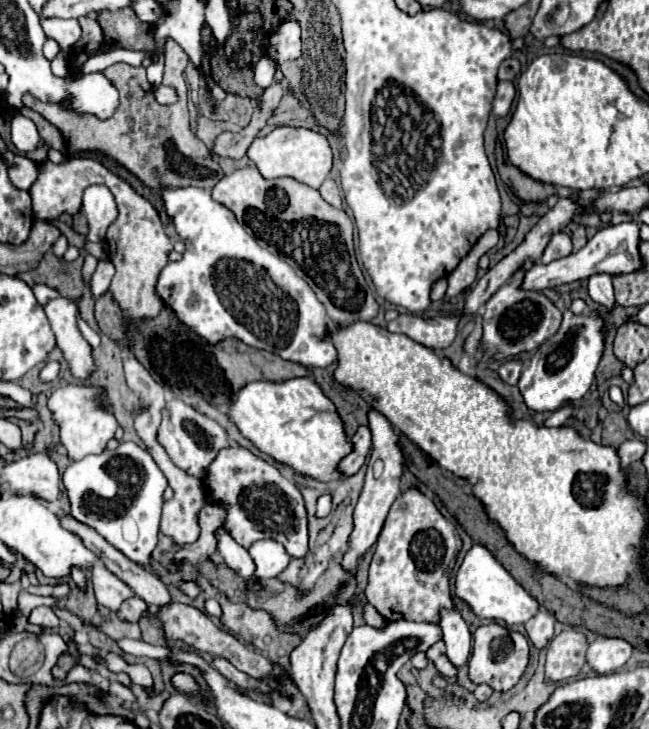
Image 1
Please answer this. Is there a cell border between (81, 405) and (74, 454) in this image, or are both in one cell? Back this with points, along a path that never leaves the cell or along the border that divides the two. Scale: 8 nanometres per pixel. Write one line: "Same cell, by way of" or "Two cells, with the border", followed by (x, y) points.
Same cell, by way of (76, 430)

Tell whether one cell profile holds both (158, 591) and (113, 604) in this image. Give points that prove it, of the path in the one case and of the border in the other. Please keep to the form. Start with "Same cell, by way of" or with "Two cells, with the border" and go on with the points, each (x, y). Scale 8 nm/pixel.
Two cells, with the border (100, 562), (108, 570), (110, 570), (112, 574), (115, 574), (118, 578), (120, 578), (120, 580), (123, 580), (136, 593), (136, 597)

